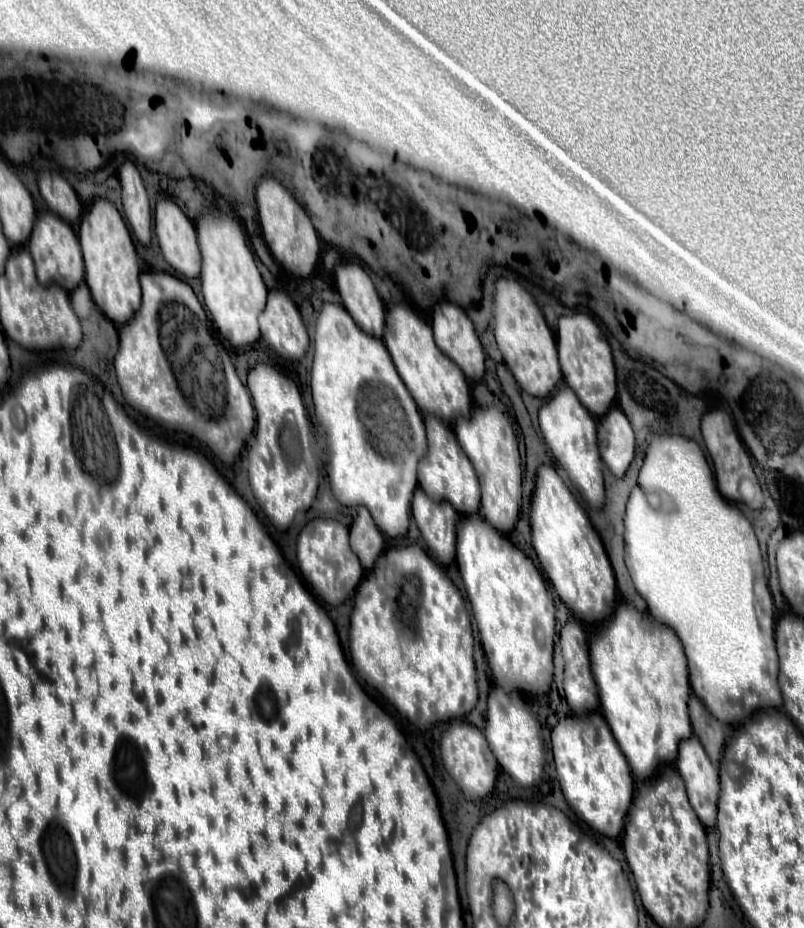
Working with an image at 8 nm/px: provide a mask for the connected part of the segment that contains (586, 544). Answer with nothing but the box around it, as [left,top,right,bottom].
[530,464,618,622]

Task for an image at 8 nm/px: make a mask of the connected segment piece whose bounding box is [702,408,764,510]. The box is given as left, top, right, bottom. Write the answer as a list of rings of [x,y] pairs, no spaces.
[[[716,408],[704,414],[702,418],[702,436],[706,442],[706,448],[710,452],[710,458],[714,462],[714,470],[716,470],[716,480],[718,480],[718,490],[722,492],[724,498],[734,500],[734,502],[744,502],[746,506],[760,510],[762,508],[762,490],[758,486],[758,478],[752,470],[752,462],[750,456],[740,440],[740,436],[736,434],[734,422],[730,418],[730,414],[724,408]]]

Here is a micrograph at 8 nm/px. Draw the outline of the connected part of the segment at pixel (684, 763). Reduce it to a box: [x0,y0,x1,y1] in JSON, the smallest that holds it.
[676,736,718,826]

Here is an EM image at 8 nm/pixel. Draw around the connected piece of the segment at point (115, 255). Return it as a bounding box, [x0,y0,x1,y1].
[78,198,142,326]

